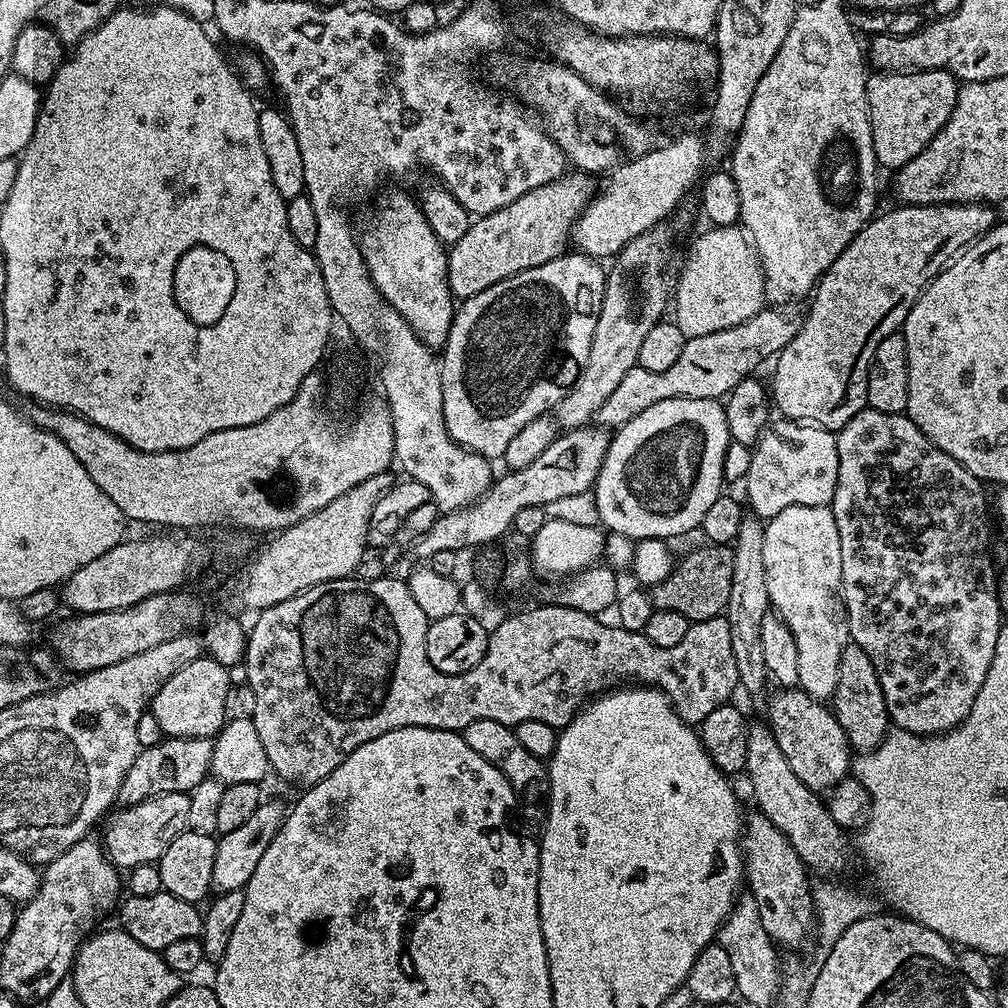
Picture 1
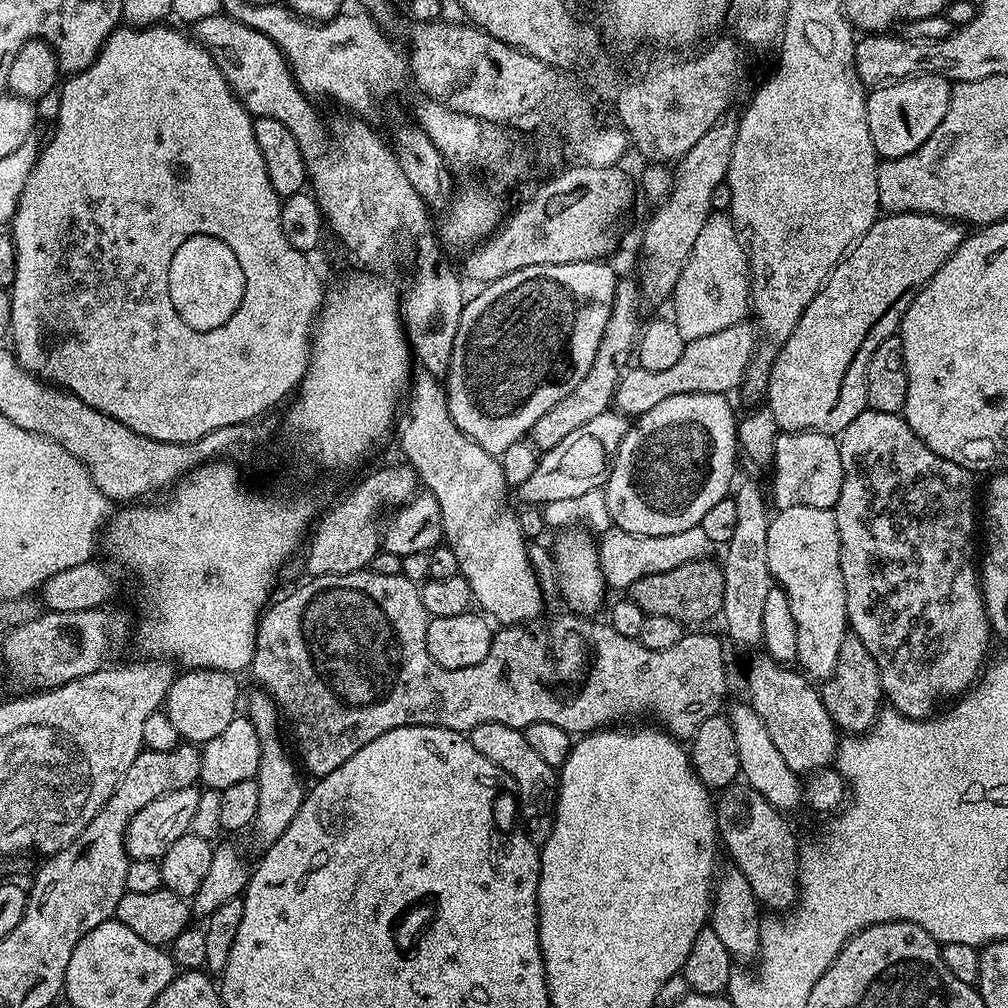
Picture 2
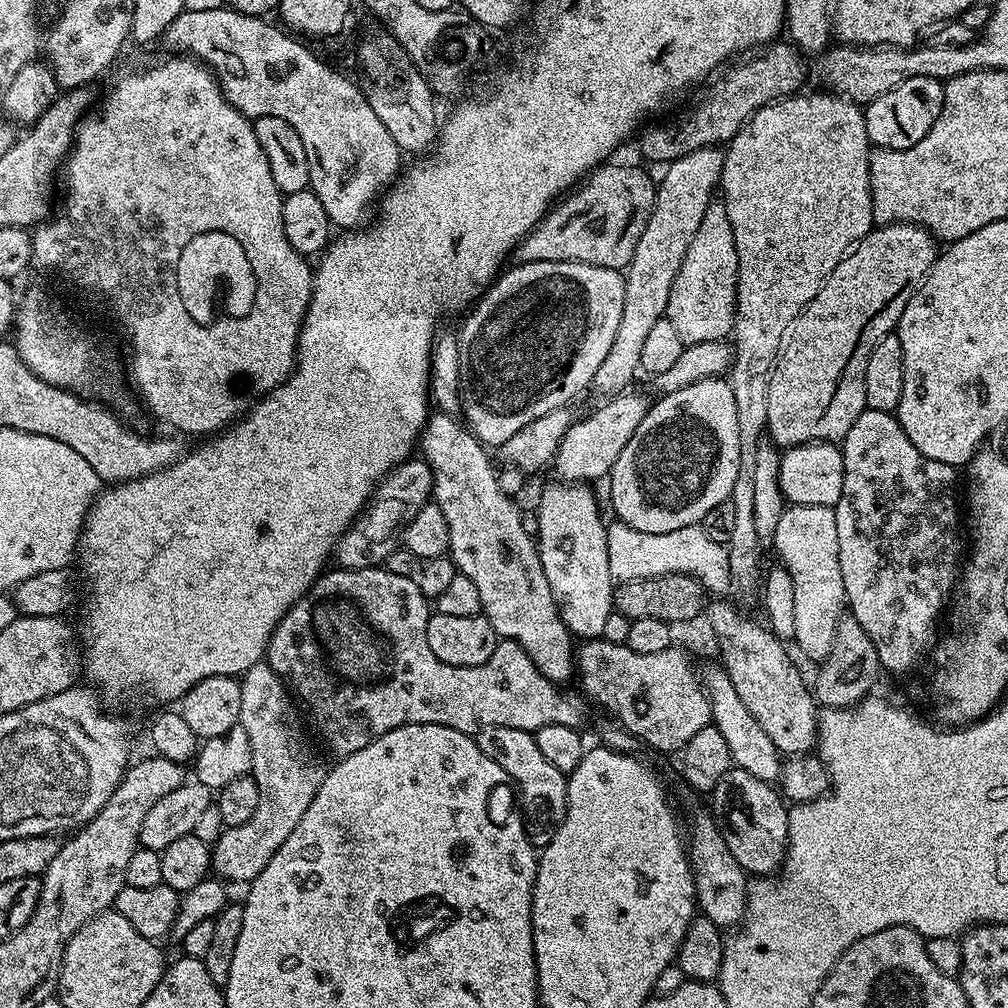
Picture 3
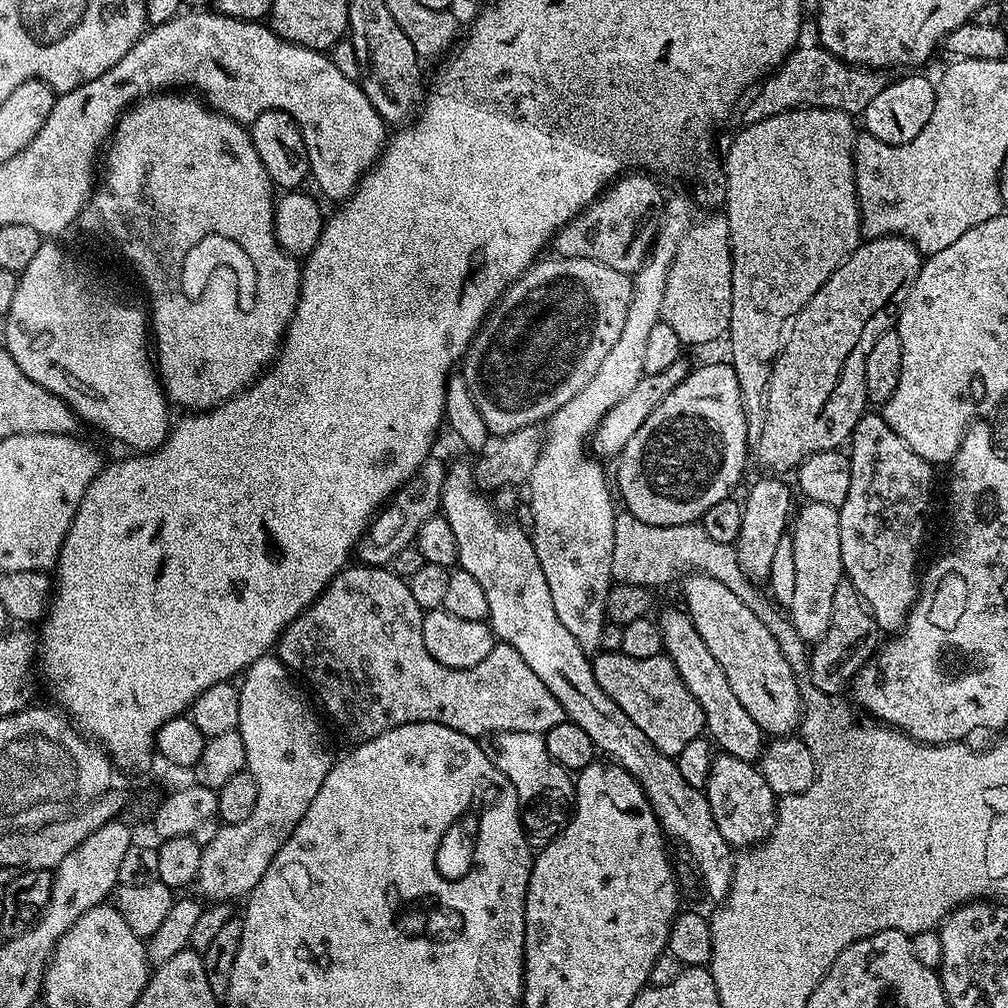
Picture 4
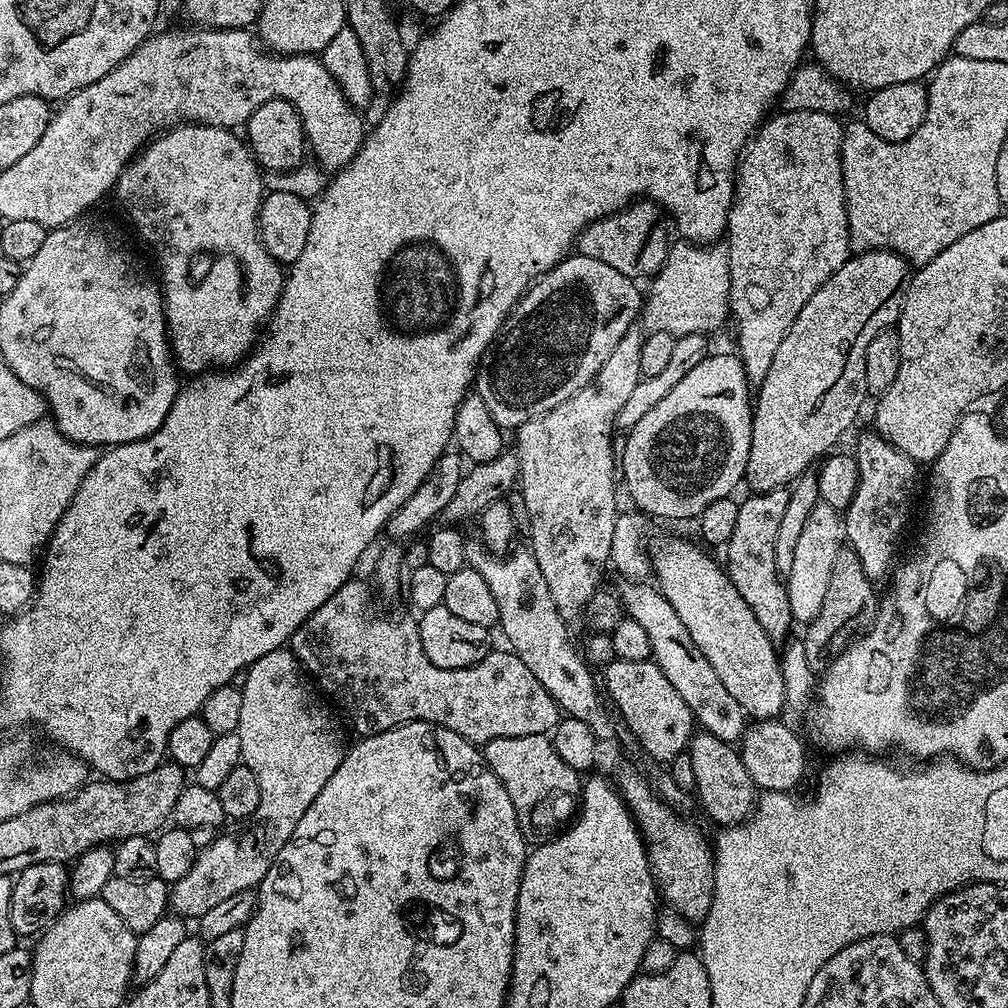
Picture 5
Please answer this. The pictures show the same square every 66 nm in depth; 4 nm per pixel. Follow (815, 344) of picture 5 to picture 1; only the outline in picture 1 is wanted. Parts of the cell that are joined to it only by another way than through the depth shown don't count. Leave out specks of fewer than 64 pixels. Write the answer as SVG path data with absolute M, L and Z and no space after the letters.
M904 204L896 207L900 208L892 208L889 212L881 211L873 216L868 221L868 225L852 239L850 246L846 246L846 250L842 250L842 254L838 254L838 258L825 270L820 283L811 293L812 305L809 306L808 313L806 311L803 313L798 334L794 334L794 338L790 338L788 345L781 350L779 356L775 357L776 369L772 372L772 384L770 380L770 400L775 411L777 408L780 411L777 413L783 419L799 420L806 424L815 424L818 428L839 430L846 426L846 422L850 422L850 418L854 418L859 412L863 412L868 403L866 398L868 367L874 358L874 350L878 350L878 342L882 342L882 338L890 338L890 334L900 332L904 327L904 319L910 314L914 302L924 293L928 283L943 268L947 268L953 259L959 256L973 240L986 235L998 223L997 209L986 204Z

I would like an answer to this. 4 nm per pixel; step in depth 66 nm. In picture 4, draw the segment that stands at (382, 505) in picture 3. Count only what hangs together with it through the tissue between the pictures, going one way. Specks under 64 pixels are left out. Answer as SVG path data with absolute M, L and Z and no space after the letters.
M435 458L425 460L422 467L410 477L396 493L388 499L380 511L372 517L366 533L368 548L361 547L359 563L364 566L388 566L398 554L398 550L406 550L406 546L414 543L418 530L426 518L440 512L440 499L444 489L444 473L446 464Z

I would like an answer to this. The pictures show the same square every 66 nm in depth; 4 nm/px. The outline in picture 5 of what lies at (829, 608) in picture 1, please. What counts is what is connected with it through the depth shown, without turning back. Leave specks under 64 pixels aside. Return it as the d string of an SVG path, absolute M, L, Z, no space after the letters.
M819 503L810 512L810 518L806 518L806 526L798 538L798 546L794 550L794 562L790 565L790 574L786 578L788 585L788 597L790 598L790 610L793 621L797 625L807 626L814 618L818 618L818 612L822 610L822 602L826 598L826 589L830 587L830 573L834 571L834 558L838 558L842 547L842 512L841 509L826 503Z

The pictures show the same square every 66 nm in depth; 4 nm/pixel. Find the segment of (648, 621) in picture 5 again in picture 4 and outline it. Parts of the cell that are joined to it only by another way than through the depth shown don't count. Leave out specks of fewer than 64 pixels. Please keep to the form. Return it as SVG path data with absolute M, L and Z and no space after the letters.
M680 607L662 613L660 620L658 619L658 631L663 651L671 658L686 690L690 690L698 706L702 706L704 726L707 735L714 741L715 747L734 758L755 761L766 743L765 733L761 732L758 722L754 722L754 718L746 714L742 702L738 702L730 682L726 682L726 674L722 666L718 666L718 658L714 658L714 654L706 650L706 642L702 642L687 611Z

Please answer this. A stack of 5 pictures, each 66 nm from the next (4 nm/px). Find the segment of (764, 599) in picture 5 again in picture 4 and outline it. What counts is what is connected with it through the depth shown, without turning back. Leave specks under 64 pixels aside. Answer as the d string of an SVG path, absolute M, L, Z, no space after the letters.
M772 474L765 477L765 480L754 481L748 497L743 497L742 528L738 530L738 538L734 545L742 574L757 586L767 581L770 562L774 559L774 550L778 550L778 542L789 531L790 517L794 512L792 492L780 481L783 479Z

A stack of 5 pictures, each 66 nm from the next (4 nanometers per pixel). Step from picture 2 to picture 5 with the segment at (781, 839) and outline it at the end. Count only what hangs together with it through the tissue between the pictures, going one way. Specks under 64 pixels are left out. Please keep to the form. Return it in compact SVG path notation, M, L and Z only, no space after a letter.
M700 730L690 741L690 755L696 775L694 792L695 795L700 795L700 804L704 807L705 814L716 826L741 824L747 820L756 807L758 789L750 778L750 770L746 770L739 751L724 740L714 738L714 734Z

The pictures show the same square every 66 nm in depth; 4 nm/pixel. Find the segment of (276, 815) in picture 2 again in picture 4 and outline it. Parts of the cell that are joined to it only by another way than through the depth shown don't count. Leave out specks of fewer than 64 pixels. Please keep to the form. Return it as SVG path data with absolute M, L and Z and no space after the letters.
M265 654L251 664L245 671L244 682L241 681L237 731L242 734L242 742L246 746L246 770L254 774L254 782L258 782L258 806L254 806L250 818L237 824L221 826L218 834L214 834L214 842L202 850L202 862L198 866L194 888L201 892L199 895L205 901L232 902L235 896L247 897L254 886L262 882L262 874L270 870L270 862L274 862L278 850L282 850L290 834L294 834L298 822L302 822L302 814L310 810L314 794L318 794L322 782L326 782L326 774L330 774L332 769L334 756L328 750L320 722L292 679L291 671L277 655Z

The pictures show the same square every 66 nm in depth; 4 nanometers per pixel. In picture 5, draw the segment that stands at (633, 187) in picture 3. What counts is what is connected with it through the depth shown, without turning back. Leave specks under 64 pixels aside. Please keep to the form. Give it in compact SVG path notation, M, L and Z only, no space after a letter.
M644 198L583 228L574 248L581 256L598 258L606 262L606 266L614 266L618 274L626 274L633 278L652 278L660 271L668 257L670 239L668 240L668 228L664 225L664 220L666 221L664 209Z

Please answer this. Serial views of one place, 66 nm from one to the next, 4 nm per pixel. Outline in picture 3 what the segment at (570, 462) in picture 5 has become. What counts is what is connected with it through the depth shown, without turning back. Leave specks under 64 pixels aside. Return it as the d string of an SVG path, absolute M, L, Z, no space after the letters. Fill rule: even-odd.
M709 146L688 152L682 158L671 161L664 172L664 177L656 184L656 197L650 218L646 222L646 230L642 230L642 238L638 238L638 246L634 246L634 258L629 262L624 276L624 305L622 306L622 322L618 322L618 334L614 338L614 346L610 346L610 354L598 366L598 374L594 374L591 387L604 394L619 394L629 387L628 384L638 376L642 346L646 333L652 329L654 322L665 319L670 298L670 286L674 286L674 278L682 266L682 258L686 258L686 250L698 234L698 225L706 215L708 205L713 203L712 191L717 191L724 154L719 147ZM555 482L540 496L538 505L538 532L535 536L536 549L540 552L542 570L546 574L546 582L550 582L550 594L556 603L556 611L560 613L560 621L576 638L602 637L602 625L614 611L612 602L613 580L610 576L607 558L606 520L596 503L596 496L591 487L580 482Z

